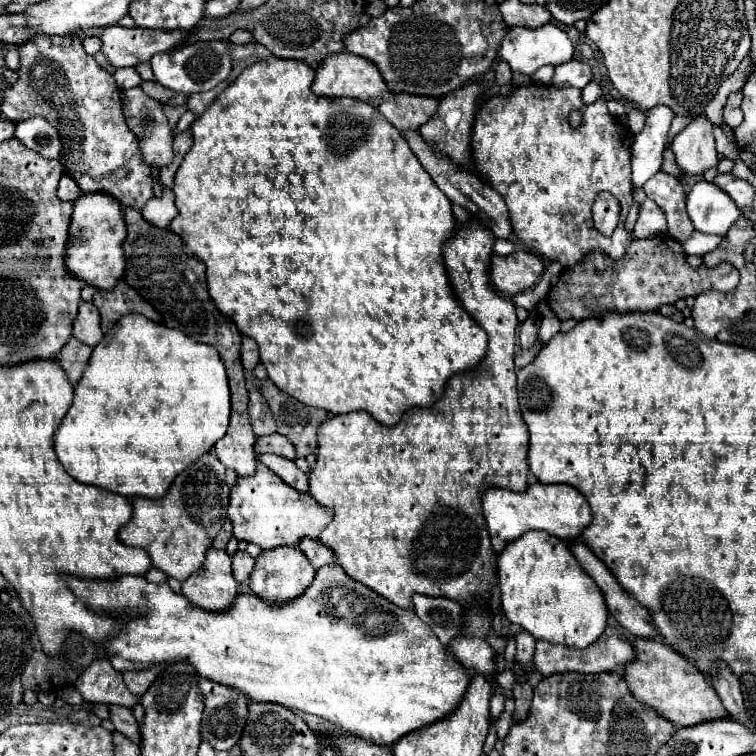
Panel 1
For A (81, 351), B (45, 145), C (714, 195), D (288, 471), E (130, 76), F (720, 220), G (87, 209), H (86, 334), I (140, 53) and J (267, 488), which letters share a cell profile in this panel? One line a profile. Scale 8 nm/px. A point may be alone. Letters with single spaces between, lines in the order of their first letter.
A
B
C F
D
E
G
H
I
J

